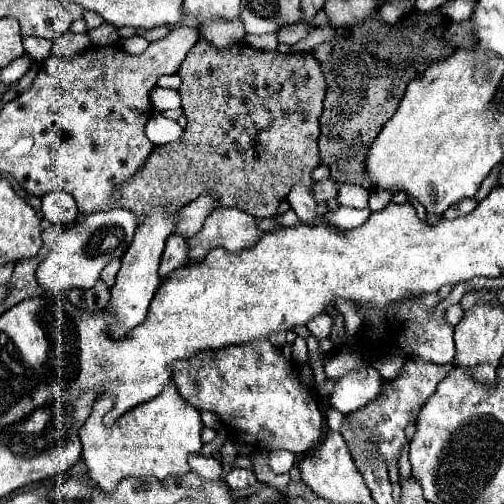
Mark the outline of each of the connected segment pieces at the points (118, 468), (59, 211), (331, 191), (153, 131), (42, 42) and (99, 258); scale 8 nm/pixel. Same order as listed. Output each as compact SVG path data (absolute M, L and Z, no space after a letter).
M169 382L159 396L131 408L131 412L125 412L111 428L105 428L101 420L105 412L111 410L111 406L113 396L99 396L93 402L89 420L79 428L79 438L83 444L81 462L87 466L91 480L105 494L113 494L117 482L121 482L123 478L153 476L157 480L165 480L169 476L183 476L189 472L189 454L197 454L203 446L203 422L199 412L187 412L187 402L179 396L173 382Z
M55 190L41 198L41 212L53 224L71 224L77 216L77 204L69 192Z
M325 180L321 184L313 182L311 184L311 194L315 196L317 202L327 202L327 200L333 200L337 196L337 182L335 180Z
M155 112L151 116L151 120L147 122L147 128L145 128L145 134L147 138L159 146L159 144L169 144L169 142L175 142L181 138L183 134L183 128L175 122L175 120L167 120L163 114Z
M25 38L25 50L33 60L45 60L53 48L53 42L47 38Z
M113 208L107 212L87 214L83 220L75 222L71 228L63 230L57 244L43 258L37 280L51 294L67 294L71 288L93 288L99 280L99 274L107 262L121 258L133 240L137 228L137 218L125 208Z

